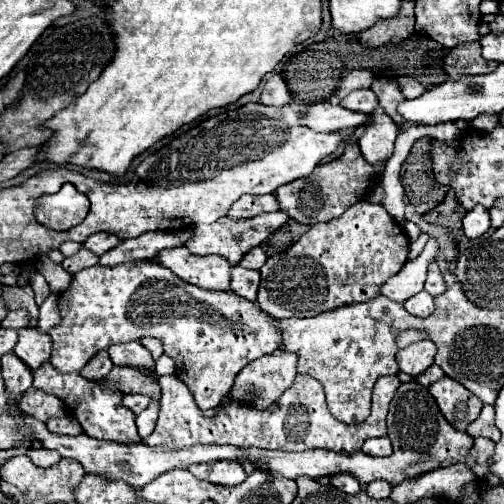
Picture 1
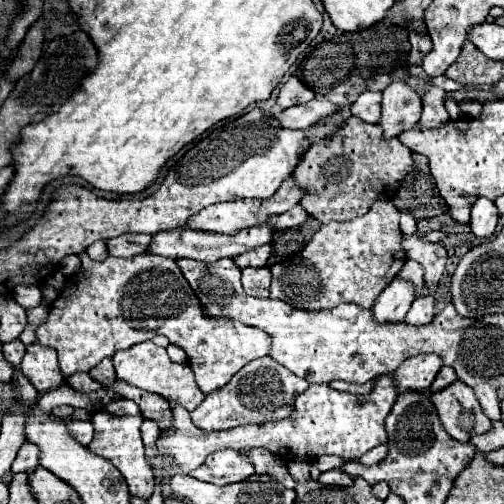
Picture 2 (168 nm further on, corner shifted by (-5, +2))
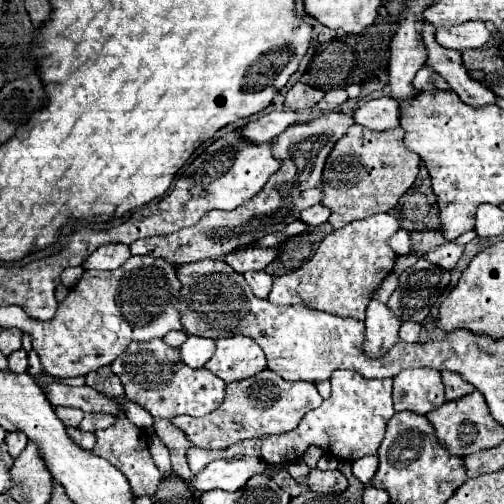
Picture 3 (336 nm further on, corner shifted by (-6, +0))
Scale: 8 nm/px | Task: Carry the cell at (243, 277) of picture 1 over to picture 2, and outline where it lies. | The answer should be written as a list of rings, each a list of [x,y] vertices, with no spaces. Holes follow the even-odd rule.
[[[244,268],[242,286],[246,294],[256,298],[266,298],[270,288],[270,270],[268,268]]]

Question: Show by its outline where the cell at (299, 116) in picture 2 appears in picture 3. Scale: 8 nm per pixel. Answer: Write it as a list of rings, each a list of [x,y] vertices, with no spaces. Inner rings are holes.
[[[273,110],[269,114],[263,114],[257,120],[251,120],[243,128],[243,136],[253,142],[271,142],[281,132],[285,132],[289,126],[297,124],[299,112],[293,110]]]

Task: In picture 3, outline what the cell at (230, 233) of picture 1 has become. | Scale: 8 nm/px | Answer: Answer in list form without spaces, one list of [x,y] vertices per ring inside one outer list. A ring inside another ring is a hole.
[[[317,204],[317,206],[311,206],[311,208],[303,210],[303,212],[301,212],[301,216],[299,216],[299,220],[303,220],[309,228],[315,228],[315,226],[319,226],[319,224],[327,222],[329,214],[331,214],[331,212],[329,212],[327,208],[323,208],[321,204]]]

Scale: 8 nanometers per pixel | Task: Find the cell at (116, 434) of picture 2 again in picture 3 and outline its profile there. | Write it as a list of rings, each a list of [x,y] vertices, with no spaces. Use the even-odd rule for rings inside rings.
[[[121,418],[111,428],[99,430],[95,434],[97,434],[97,444],[93,448],[93,454],[107,458],[113,466],[117,466],[127,476],[131,490],[133,490],[133,496],[155,496],[155,490],[157,490],[163,476],[157,470],[153,458],[149,454],[147,434],[141,428],[137,428],[135,424],[131,424],[127,418]]]

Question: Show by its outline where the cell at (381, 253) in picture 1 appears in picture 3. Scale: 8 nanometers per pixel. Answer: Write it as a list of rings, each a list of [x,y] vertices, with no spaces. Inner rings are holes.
[[[375,214],[371,218],[363,218],[363,220],[355,220],[339,230],[333,230],[331,234],[327,234],[319,248],[315,250],[315,254],[295,272],[277,276],[273,280],[273,288],[269,292],[269,302],[273,304],[299,304],[303,302],[309,308],[315,310],[323,310],[335,316],[353,316],[359,320],[365,320],[365,308],[371,302],[375,290],[379,288],[379,284],[391,274],[397,254],[391,250],[389,246],[389,238],[399,230],[399,220],[393,214]]]

